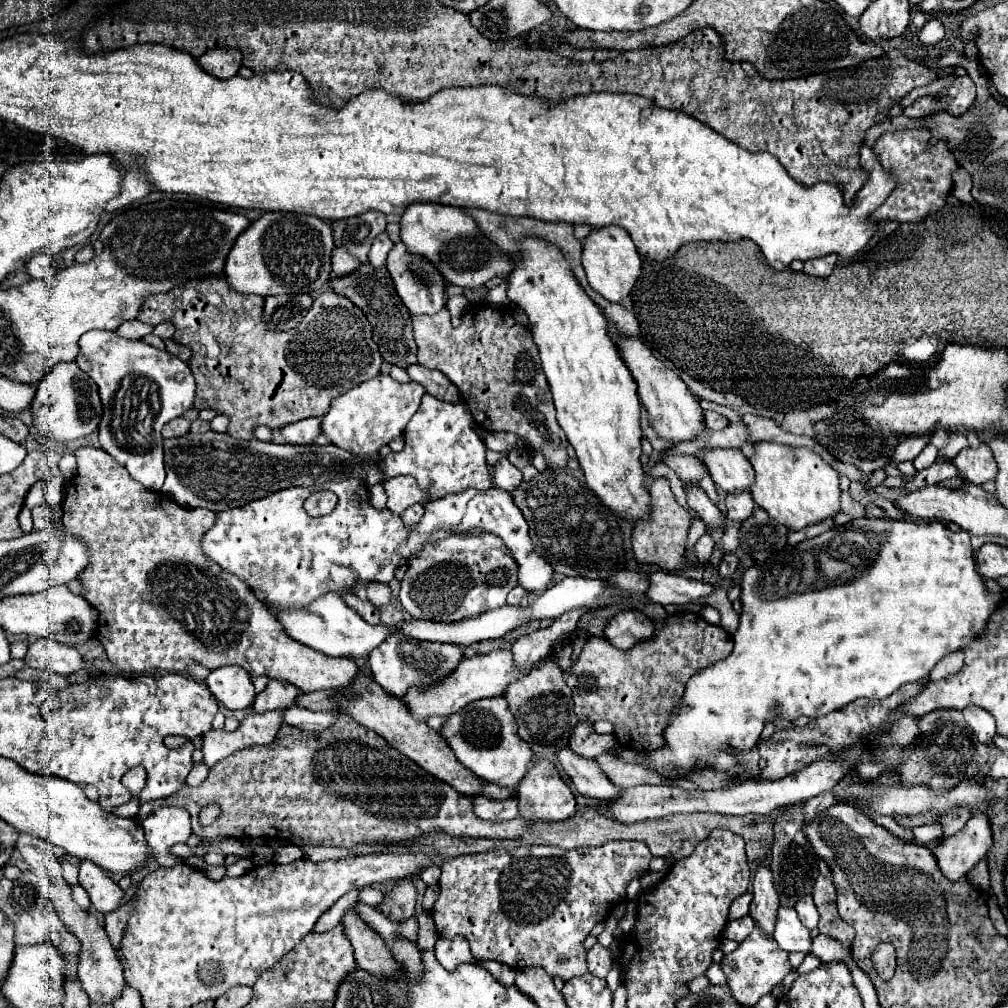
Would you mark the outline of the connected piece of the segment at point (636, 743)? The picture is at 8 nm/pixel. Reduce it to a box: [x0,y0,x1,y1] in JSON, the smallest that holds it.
[566,611,734,753]

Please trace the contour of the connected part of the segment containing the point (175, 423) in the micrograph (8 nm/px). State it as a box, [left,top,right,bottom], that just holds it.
[162,417,190,439]

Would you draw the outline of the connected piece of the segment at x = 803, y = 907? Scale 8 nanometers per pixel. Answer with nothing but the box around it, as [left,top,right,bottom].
[794,895,818,929]

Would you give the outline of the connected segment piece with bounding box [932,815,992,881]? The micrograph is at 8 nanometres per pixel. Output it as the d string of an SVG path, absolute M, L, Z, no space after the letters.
M972 815L962 831L952 835L952 839L944 839L934 847L934 855L942 869L942 873L950 881L958 881L976 863L988 857L992 849L992 827L988 815Z

